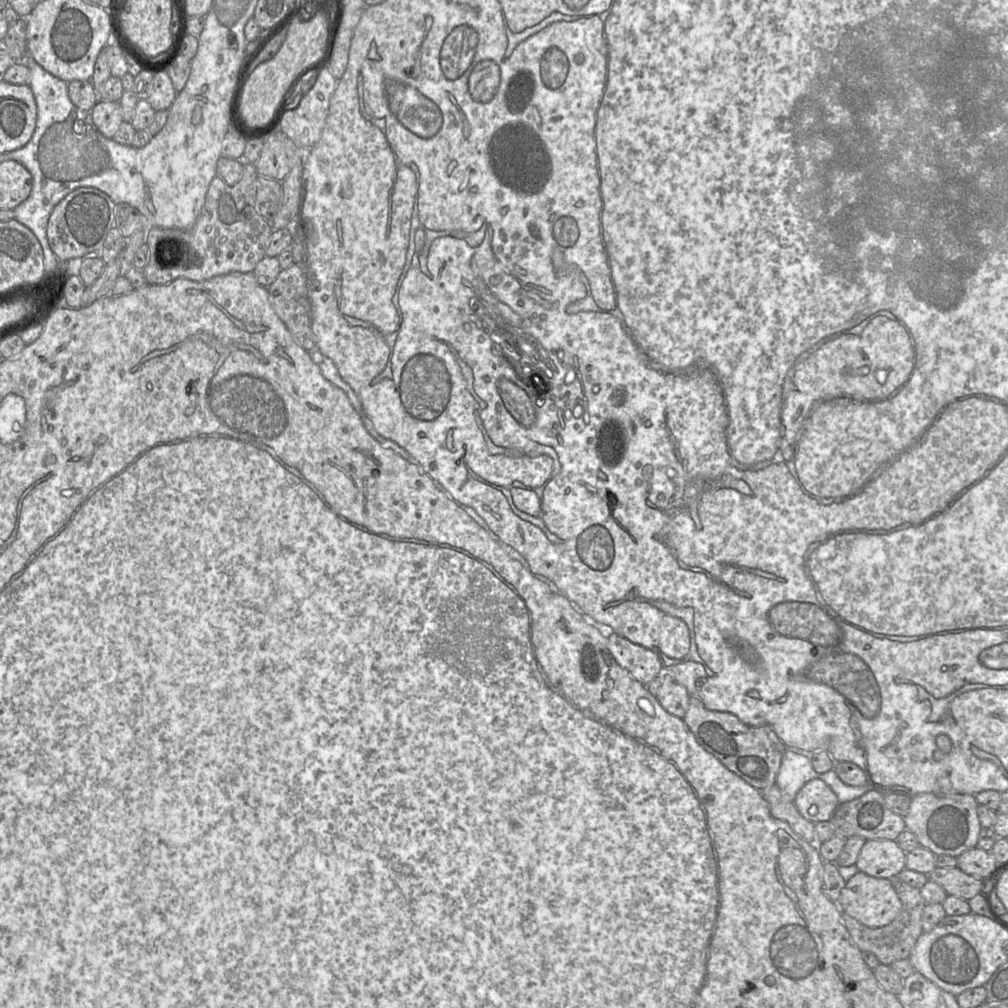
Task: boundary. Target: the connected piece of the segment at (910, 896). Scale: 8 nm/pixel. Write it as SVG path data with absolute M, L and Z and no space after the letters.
M894 877L890 880L902 902L902 909L892 922L882 927L870 928L848 914L842 913L842 921L853 942L861 951L872 952L880 963L885 965L890 965L896 960L909 958L917 939L923 933L922 914L926 905L920 889L908 885L899 877Z

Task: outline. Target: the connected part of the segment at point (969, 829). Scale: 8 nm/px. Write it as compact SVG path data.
M920 793L911 797L911 804L904 817L906 829L913 832L920 845L931 850L936 855L951 855L958 857L963 852L977 847L982 830L975 795L935 795Z

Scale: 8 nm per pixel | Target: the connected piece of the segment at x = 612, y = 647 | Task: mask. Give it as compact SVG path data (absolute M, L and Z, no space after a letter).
M617 633L608 637L608 649L618 665L643 685L662 672L662 663L656 653Z

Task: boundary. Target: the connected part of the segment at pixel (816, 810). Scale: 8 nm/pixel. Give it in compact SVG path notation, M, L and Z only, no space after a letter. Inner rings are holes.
M822 779L808 781L793 801L801 815L814 824L828 821L839 806L839 799Z

